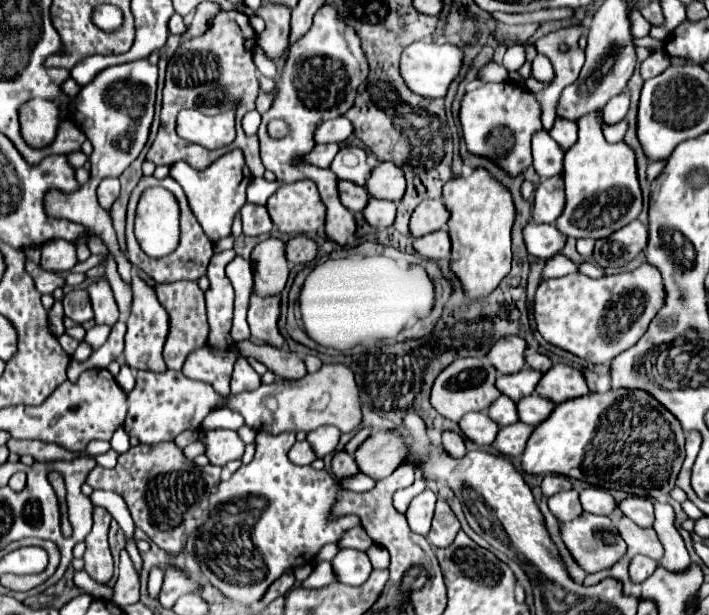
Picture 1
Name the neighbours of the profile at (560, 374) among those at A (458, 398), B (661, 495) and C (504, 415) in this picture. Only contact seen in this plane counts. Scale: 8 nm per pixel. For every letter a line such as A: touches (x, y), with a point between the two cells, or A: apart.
A: apart
B: touches (573, 397)
C: apart

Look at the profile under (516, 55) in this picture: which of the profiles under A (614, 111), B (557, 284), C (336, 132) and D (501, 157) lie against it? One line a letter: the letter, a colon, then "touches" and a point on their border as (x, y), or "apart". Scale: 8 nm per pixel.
A: apart
B: apart
C: apart
D: touches (515, 82)

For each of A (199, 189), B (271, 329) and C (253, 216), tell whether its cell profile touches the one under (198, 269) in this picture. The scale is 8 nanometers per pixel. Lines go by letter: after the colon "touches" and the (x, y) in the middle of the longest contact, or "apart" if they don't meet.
A: touches (197, 220)
B: apart
C: apart

